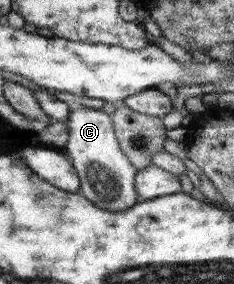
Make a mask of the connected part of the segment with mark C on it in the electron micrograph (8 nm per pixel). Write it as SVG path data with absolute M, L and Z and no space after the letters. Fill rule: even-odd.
M71 101L68 124L68 141L62 149L73 160L80 178L80 193L95 206L109 212L123 212L140 201L136 190L136 174L139 170L121 151L112 115L102 109L94 109Z

